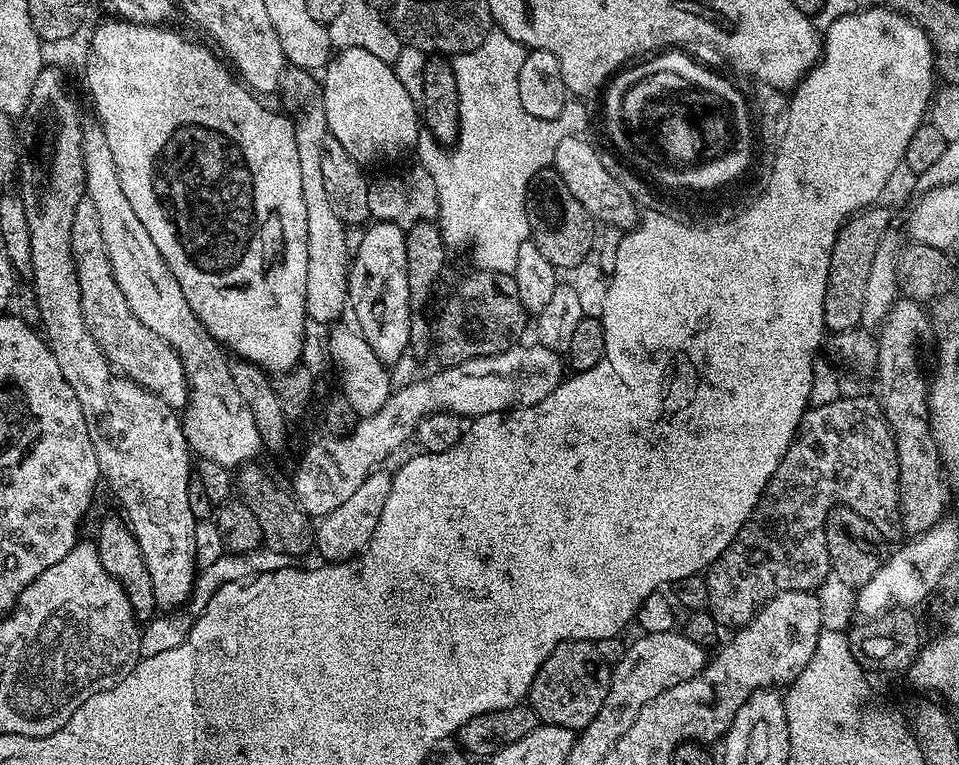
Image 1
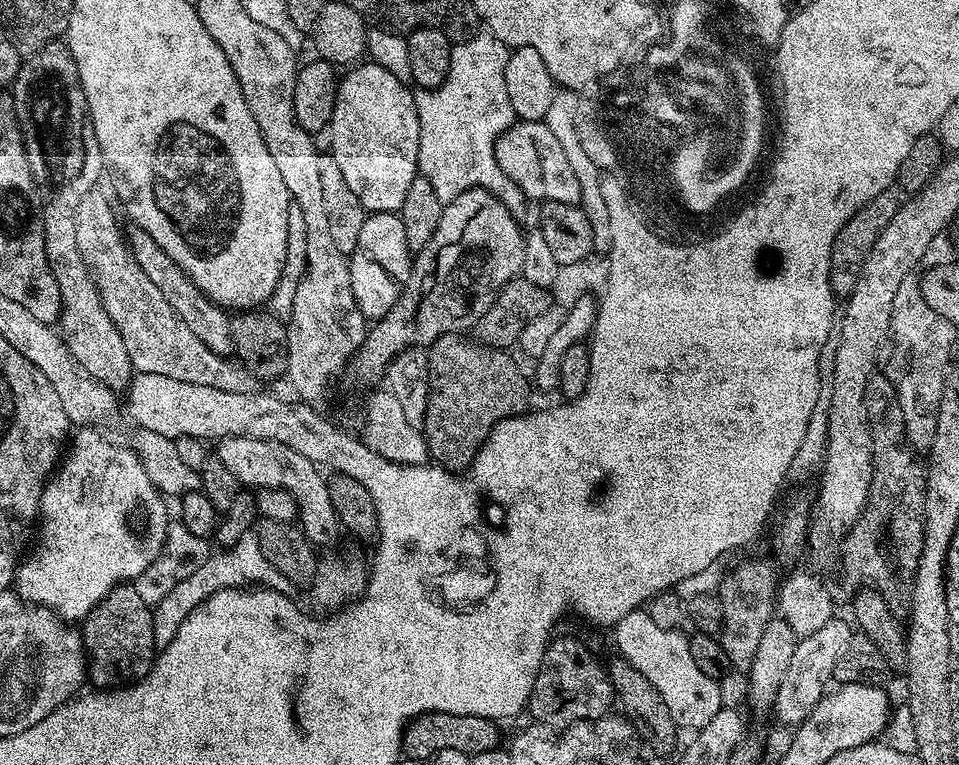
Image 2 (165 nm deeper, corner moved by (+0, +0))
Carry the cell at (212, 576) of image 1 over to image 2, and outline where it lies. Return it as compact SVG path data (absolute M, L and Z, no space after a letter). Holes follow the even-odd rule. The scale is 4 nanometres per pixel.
M254 530L242 534L238 538L238 542L230 549L211 553L209 558L198 566L194 574L190 574L188 578L178 582L172 591L154 607L152 621L154 622L157 647L161 649L168 644L175 643L175 638L182 622L198 605L211 599L213 594L220 592L224 588L239 588L250 585L269 587L276 592L291 596L295 595L298 590L297 585L292 584L285 575L279 574L278 570L274 570L270 562L267 561Z

